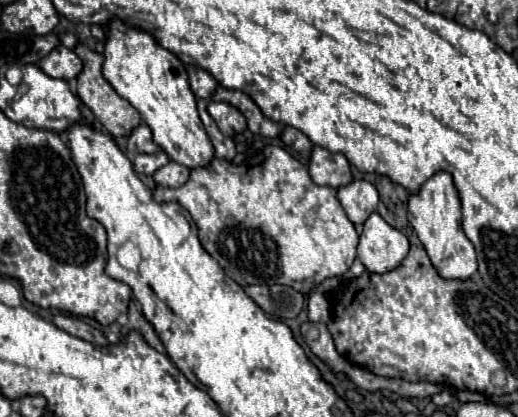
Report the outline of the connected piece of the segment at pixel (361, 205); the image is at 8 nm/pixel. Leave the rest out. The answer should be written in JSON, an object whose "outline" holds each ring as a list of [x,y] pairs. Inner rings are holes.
{"outline":[[[353,180],[341,188],[337,188],[337,198],[353,224],[363,224],[371,212],[375,212],[379,196],[371,182]]]}

